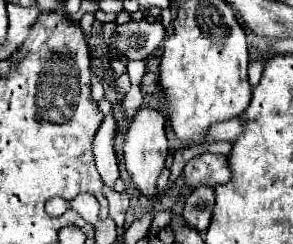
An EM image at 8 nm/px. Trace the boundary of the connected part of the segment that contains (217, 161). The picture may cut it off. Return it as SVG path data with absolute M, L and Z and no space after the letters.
M202 153L190 159L184 167L184 181L190 189L196 189L200 185L216 187L228 183L230 179L232 179L232 171L228 163L228 155Z

